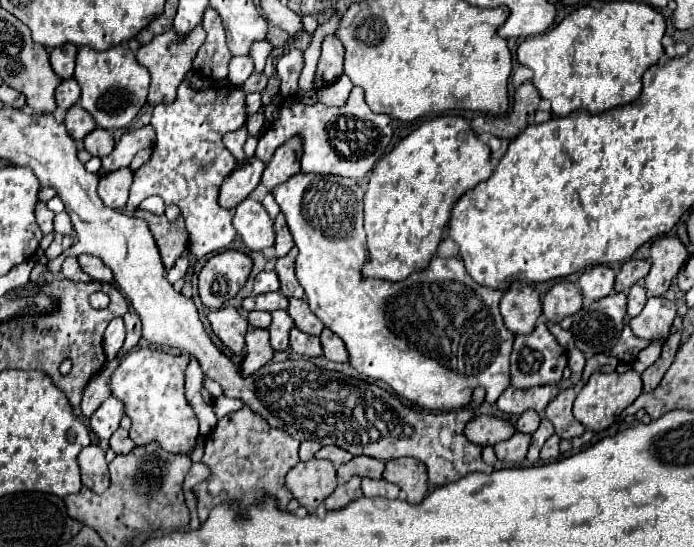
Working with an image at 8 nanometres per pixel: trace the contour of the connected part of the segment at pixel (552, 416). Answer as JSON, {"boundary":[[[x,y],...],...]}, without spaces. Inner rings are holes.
{"boundary":[[[559,390],[559,394],[547,404],[543,416],[555,426],[555,434],[559,438],[575,438],[585,432],[585,426],[575,420],[573,416],[573,400],[575,400],[575,390]]]}

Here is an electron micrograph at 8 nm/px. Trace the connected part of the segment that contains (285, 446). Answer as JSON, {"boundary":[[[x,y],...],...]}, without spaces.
{"boundary":[[[243,406],[239,412],[223,416],[205,438],[205,454],[201,462],[211,468],[211,478],[195,486],[199,520],[205,522],[211,508],[225,500],[255,502],[261,496],[273,496],[279,508],[287,508],[293,498],[285,486],[285,474],[299,462],[299,442],[279,428],[271,428],[267,420]]]}

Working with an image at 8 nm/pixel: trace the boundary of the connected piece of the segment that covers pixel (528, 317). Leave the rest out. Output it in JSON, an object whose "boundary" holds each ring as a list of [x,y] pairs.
{"boundary":[[[513,282],[501,298],[501,316],[513,334],[533,332],[541,314],[539,294],[533,286]]]}

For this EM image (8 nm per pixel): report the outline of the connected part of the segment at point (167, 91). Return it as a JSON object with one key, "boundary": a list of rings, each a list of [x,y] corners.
{"boundary":[[[197,26],[189,36],[187,40],[177,46],[177,38],[175,38],[175,32],[169,30],[161,36],[155,36],[149,44],[141,46],[135,54],[137,62],[145,68],[149,68],[149,74],[151,74],[151,88],[149,88],[149,96],[147,96],[147,104],[149,106],[157,106],[157,104],[171,104],[171,100],[175,100],[175,94],[177,94],[177,88],[181,84],[181,80],[185,78],[185,74],[191,70],[191,62],[199,50],[199,46],[203,44],[205,40],[205,32],[201,26]]]}

